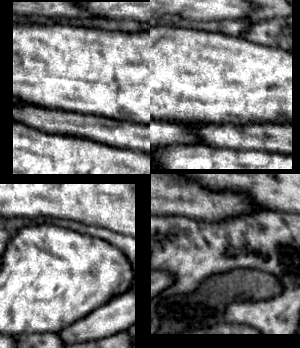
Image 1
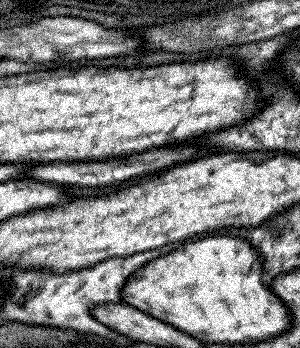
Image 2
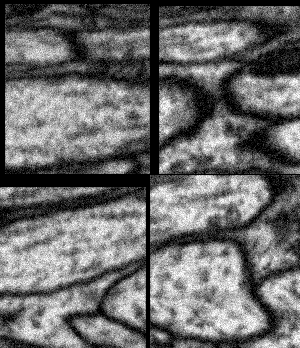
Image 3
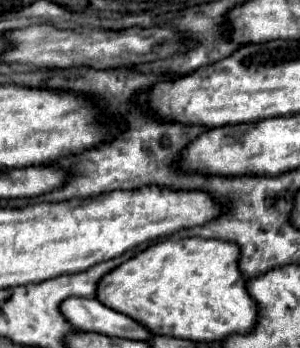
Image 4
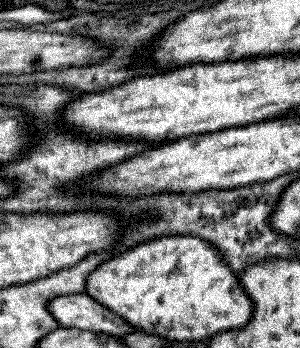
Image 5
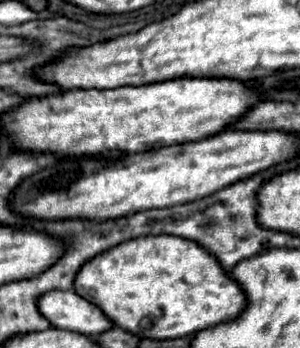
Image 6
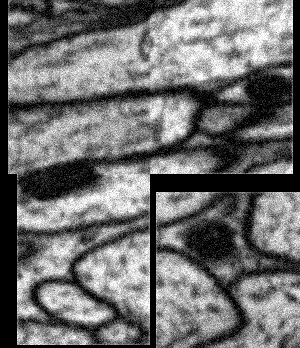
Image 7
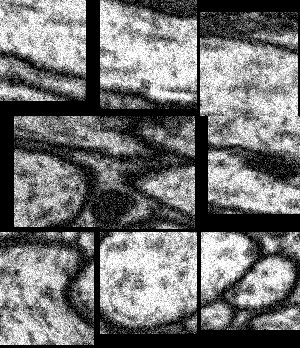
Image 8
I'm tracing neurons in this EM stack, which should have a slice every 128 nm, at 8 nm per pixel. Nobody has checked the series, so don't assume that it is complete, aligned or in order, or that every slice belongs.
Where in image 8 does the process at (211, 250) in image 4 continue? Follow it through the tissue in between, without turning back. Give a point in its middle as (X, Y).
(155, 269)

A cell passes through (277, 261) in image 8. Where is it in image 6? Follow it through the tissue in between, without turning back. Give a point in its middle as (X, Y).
(66, 310)

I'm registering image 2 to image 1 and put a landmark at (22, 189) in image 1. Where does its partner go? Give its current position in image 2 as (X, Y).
(251, 199)

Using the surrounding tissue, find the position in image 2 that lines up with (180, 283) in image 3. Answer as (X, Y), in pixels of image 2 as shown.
(186, 285)

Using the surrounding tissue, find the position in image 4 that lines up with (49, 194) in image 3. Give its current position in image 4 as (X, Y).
(54, 182)

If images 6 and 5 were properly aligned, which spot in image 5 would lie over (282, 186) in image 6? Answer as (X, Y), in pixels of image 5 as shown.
(280, 189)

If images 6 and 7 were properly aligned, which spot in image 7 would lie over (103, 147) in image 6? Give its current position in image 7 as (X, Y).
(116, 146)

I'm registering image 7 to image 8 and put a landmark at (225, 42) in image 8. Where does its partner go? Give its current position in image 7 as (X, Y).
(77, 33)

